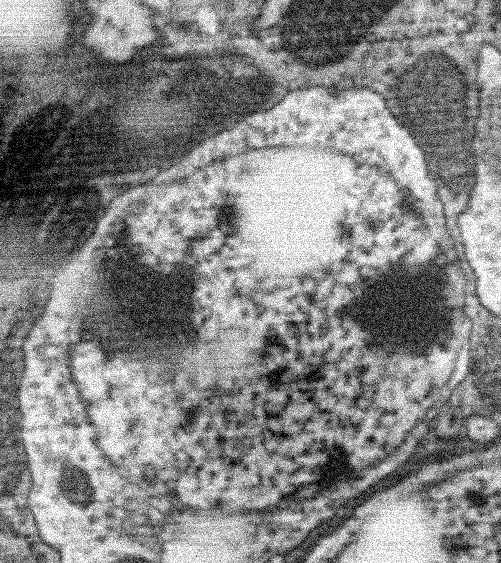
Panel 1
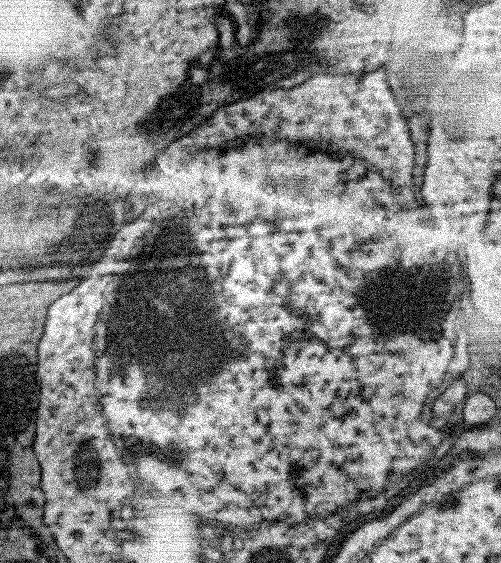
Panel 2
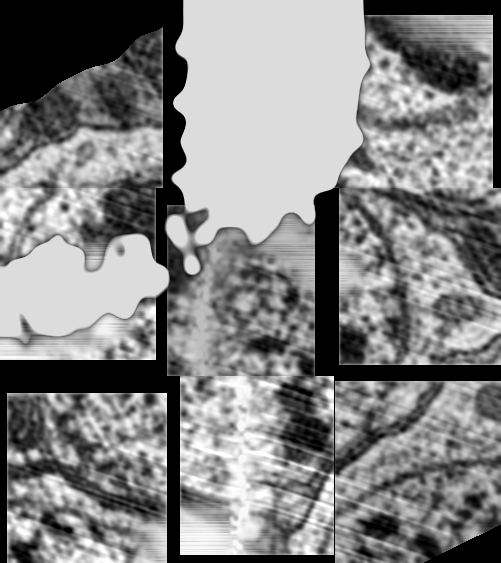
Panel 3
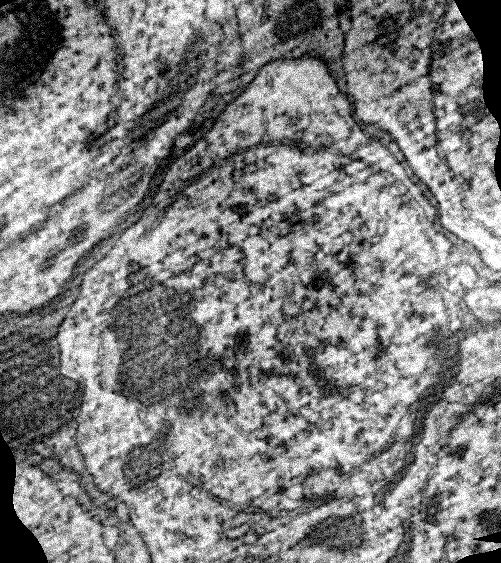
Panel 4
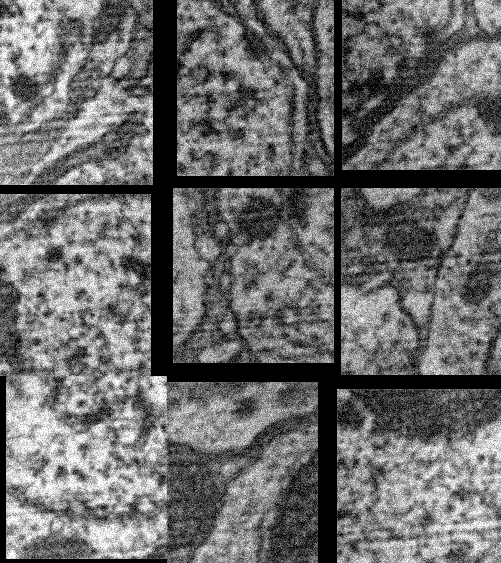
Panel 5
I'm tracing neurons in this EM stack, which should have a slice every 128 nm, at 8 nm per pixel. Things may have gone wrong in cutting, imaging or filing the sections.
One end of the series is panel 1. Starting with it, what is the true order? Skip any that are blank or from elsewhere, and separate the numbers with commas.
1, 2, 3, 4, 5

